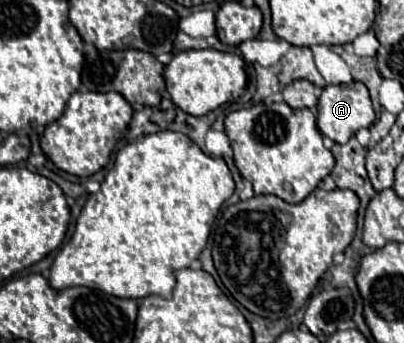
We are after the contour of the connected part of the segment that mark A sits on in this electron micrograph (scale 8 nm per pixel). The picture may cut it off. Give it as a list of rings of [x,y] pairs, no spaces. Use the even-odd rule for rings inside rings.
[[[362,82],[352,84],[338,84],[338,86],[326,86],[318,100],[318,128],[324,136],[338,144],[346,144],[350,136],[354,136],[356,130],[368,128],[374,122],[376,114],[372,108],[372,100],[368,94],[368,88]]]

